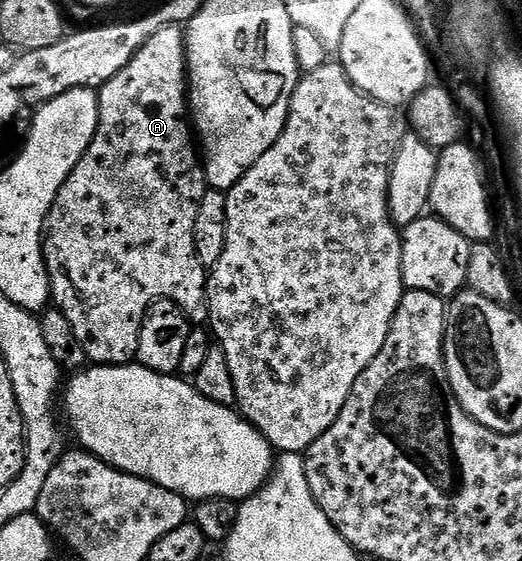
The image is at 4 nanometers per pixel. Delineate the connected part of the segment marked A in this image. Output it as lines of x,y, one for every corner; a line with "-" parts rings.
168,25
147,43
111,79
106,85
101,86
97,99
99,107
99,119
97,130
75,171
63,183
59,195
55,195
55,203
49,212
49,218
45,221
45,266
51,279
52,304
67,317
71,328
79,343
83,345
88,360
93,365
127,365
137,356
139,347
139,335
141,324
145,322
145,312
155,301
166,299
179,299
182,309
186,310
190,318
201,319
209,316
209,299
207,296
207,266
199,259
195,251
195,215
197,214
197,203
203,199
206,191
205,167
202,158
199,156
198,146
195,144
194,134
191,132
191,121
187,116
187,62
185,60
185,34
182,26

